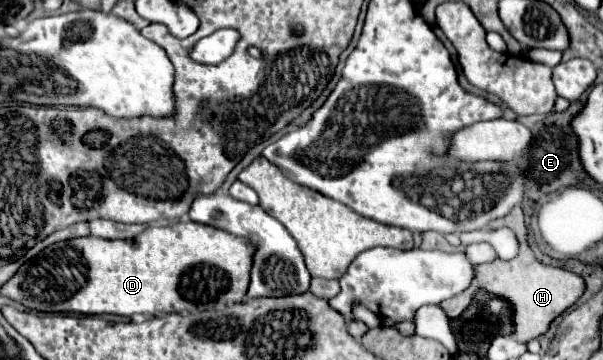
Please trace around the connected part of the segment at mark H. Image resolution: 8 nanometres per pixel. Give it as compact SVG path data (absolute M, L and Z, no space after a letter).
M514 207L506 217L496 219L496 221L486 225L486 229L500 229L500 227L510 227L516 233L516 239L518 239L518 245L520 245L518 255L514 259L510 259L510 261L504 261L504 259L496 257L490 263L476 265L476 275L474 275L470 287L466 291L462 291L460 295L440 303L440 307L444 309L448 319L456 319L468 307L468 303L472 301L472 293L476 289L484 289L492 297L506 299L512 305L514 335L516 335L518 341L528 343L528 341L540 337L542 333L546 333L550 323L560 313L564 313L568 307L572 307L578 301L578 297L584 293L584 281L582 281L582 277L578 277L578 275L574 275L574 273L570 273L566 269L546 267L546 265L540 265L534 259L534 255L532 255L532 251L530 251L530 247L526 243L526 225L524 225L524 217L522 217L520 207Z

